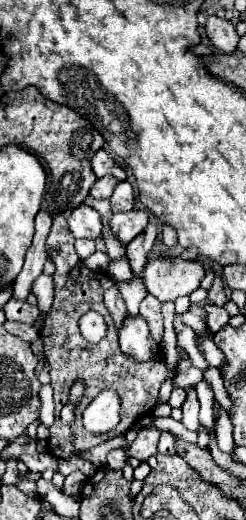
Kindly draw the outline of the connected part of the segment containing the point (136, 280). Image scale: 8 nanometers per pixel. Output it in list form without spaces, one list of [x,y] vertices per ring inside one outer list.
[[[134,275],[130,281],[120,281],[120,283],[116,283],[116,287],[118,287],[118,291],[120,291],[120,297],[122,297],[124,303],[126,303],[128,315],[130,315],[130,317],[136,317],[142,299],[148,295],[148,289],[146,289],[146,285],[142,283],[142,279],[140,279],[138,275]]]

